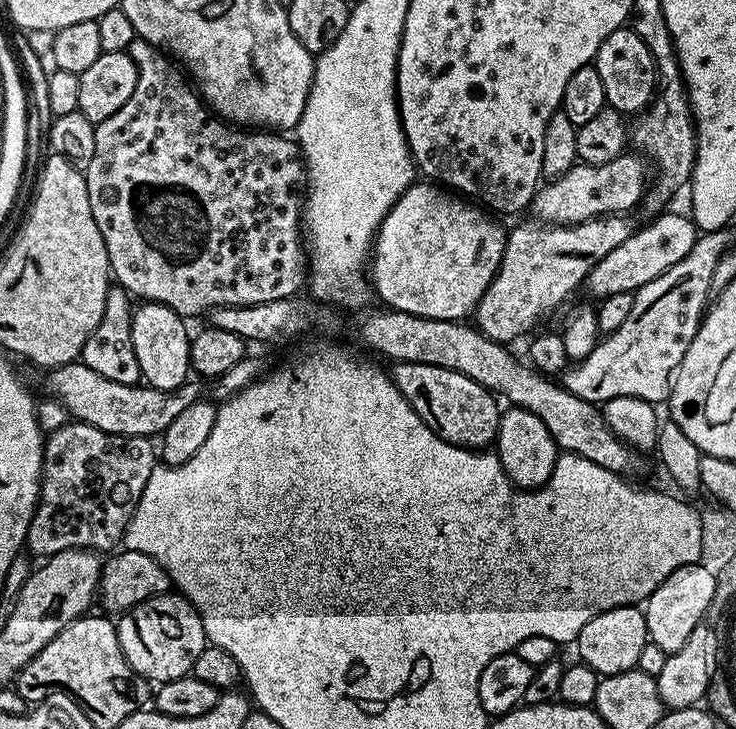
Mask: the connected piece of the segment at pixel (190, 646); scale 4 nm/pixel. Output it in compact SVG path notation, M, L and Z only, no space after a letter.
M179 594L152 596L146 602L129 608L115 621L115 626L126 662L130 662L137 676L149 682L155 682L157 685L189 675L198 654L202 654L202 650L209 647L206 630L202 626L202 618L196 613L192 603Z

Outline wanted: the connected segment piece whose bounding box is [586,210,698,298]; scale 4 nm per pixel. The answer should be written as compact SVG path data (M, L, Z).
M665 211L649 219L652 221L645 228L637 227L632 236L626 238L626 242L622 242L622 246L610 250L606 258L596 261L586 281L586 289L588 288L590 295L603 298L623 292L635 294L642 286L646 286L646 282L654 282L658 274L666 274L670 266L682 262L682 258L690 254L698 229L687 215L679 216L678 213L672 211Z

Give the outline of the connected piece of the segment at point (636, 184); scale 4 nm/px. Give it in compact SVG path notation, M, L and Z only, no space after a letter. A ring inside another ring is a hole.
M625 154L605 164L578 162L557 180L547 181L537 188L532 197L530 212L537 216L533 216L537 221L552 226L581 224L593 220L595 216L631 213L631 208L643 201L646 191L643 163L645 161L636 154Z

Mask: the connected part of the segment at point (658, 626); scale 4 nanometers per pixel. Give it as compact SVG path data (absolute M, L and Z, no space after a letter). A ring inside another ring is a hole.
M707 563L683 564L678 570L674 570L674 574L670 574L660 583L657 588L651 592L643 605L642 611L646 618L646 630L648 631L648 639L651 643L662 646L662 650L667 652L677 652L682 650L682 646L686 646L686 640L690 638L690 634L694 634L694 630L698 625L705 623L708 610L713 607L712 599L715 596L715 580L716 573L712 568L708 569Z

